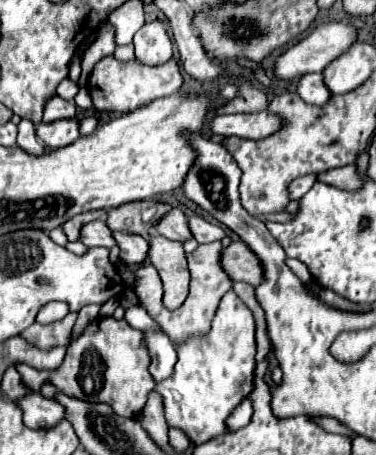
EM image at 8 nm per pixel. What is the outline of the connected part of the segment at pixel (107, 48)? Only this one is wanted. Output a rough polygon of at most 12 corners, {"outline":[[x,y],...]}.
{"outline":[[110,22],[99,27],[97,39],[83,53],[78,86],[86,86],[95,64],[115,51]]}

